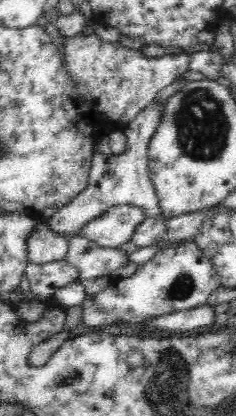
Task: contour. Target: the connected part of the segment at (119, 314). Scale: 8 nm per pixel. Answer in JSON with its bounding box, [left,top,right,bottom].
[83,239,219,327]

